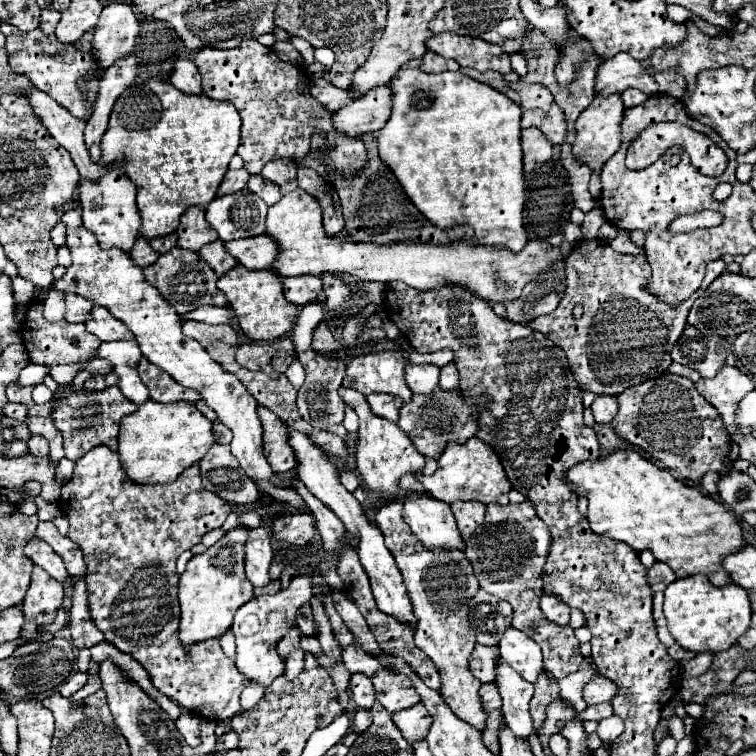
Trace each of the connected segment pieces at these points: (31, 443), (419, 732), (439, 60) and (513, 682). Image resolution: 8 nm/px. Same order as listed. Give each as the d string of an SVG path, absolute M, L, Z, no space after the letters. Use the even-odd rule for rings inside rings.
M32 436L28 440L28 452L34 456L48 456L48 444L42 436Z
M418 702L416 706L408 708L408 710L400 710L400 712L394 712L392 714L392 720L394 724L400 728L402 736L414 744L418 740L424 740L426 734L428 734L428 728L432 724L432 718L428 714L428 710L424 708L422 702Z
M426 52L422 58L422 70L424 72L446 72L446 70L460 70L460 66L454 60L446 60L434 52Z
M502 656L498 658L494 684L502 698L502 714L506 724L510 724L510 730L516 736L528 738L530 730L534 730L528 714L528 704L532 700L534 686L522 680L522 676L518 676L518 672L514 672L514 668L508 662L504 662Z

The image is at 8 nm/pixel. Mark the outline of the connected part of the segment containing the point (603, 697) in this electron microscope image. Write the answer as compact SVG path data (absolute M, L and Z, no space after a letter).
M594 674L592 680L588 680L584 684L582 696L584 696L584 700L586 700L588 706L594 706L594 704L612 700L614 698L614 692L616 692L616 684L612 680L606 680L604 676Z

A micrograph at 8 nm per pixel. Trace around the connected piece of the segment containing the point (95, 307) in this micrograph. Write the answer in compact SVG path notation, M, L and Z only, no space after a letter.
M92 302L92 310L84 324L86 324L86 330L90 334L98 336L102 342L134 340L134 334L120 320L116 320L104 306L100 306L96 302Z

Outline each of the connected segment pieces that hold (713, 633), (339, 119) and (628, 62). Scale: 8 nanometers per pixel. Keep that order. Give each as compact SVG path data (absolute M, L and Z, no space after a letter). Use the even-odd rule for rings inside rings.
M702 574L688 578L678 578L664 590L664 616L668 620L668 630L674 640L690 652L722 652L728 650L736 640L750 628L750 600L744 588L738 584L730 586L712 586L710 580Z
M390 86L374 88L366 96L346 104L338 112L332 114L334 130L352 138L362 138L364 134L378 132L388 122L392 108Z
M618 54L604 60L596 72L596 96L622 94L626 88L638 88L648 96L658 94L658 84L654 82L652 74L632 56Z

